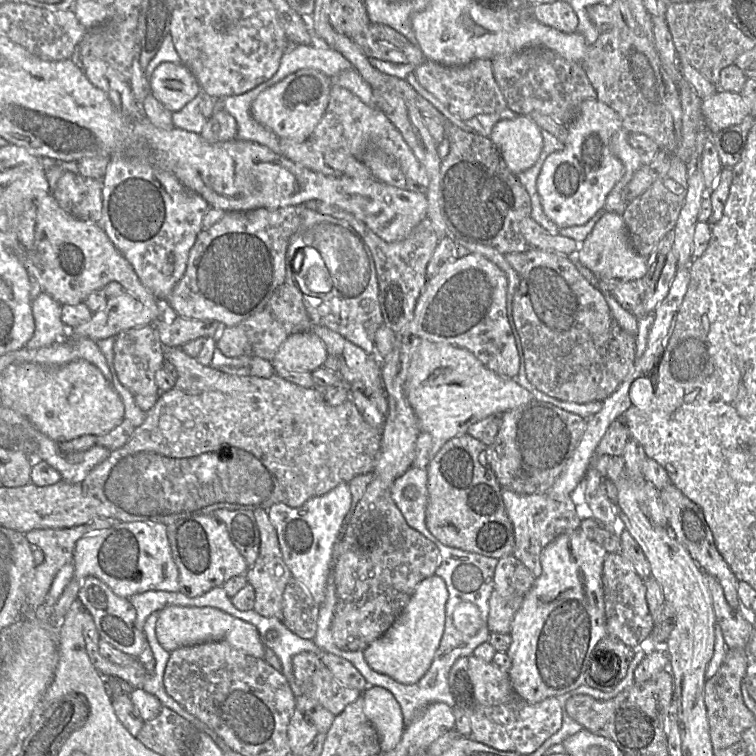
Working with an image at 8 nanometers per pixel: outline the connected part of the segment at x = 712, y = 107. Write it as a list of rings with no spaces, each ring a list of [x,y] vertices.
[[[718,91],[704,99],[701,108],[705,125],[712,134],[740,124],[750,114],[742,94],[729,91]]]

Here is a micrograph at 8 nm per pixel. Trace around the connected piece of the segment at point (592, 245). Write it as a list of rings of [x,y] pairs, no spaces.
[[[606,212],[597,221],[588,237],[578,246],[575,256],[597,277],[636,281],[647,273],[647,259],[633,248],[623,217],[617,213]]]

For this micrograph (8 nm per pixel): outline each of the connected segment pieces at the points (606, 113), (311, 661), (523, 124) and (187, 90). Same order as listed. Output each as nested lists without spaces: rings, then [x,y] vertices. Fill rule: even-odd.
[[[598,99],[586,100],[577,118],[568,126],[565,147],[551,153],[537,178],[537,191],[546,216],[559,228],[587,223],[604,209],[606,199],[624,174],[621,161],[612,153],[612,136],[622,129],[621,117]]]
[[[296,654],[292,667],[301,696],[312,699],[335,716],[361,696],[360,691],[340,684],[316,654]]]
[[[526,115],[496,123],[490,140],[516,176],[532,167],[543,149],[541,128]]]
[[[170,62],[158,65],[149,77],[149,83],[151,93],[171,112],[181,110],[201,90],[184,65]]]

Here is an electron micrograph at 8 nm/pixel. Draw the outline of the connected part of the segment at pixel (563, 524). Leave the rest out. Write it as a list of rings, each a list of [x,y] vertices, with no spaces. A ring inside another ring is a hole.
[[[502,488],[502,499],[506,513],[513,526],[514,549],[512,554],[521,561],[534,578],[542,573],[540,555],[543,549],[559,535],[580,529],[581,520],[577,516],[571,496],[564,500],[556,500],[548,495],[521,495]]]

